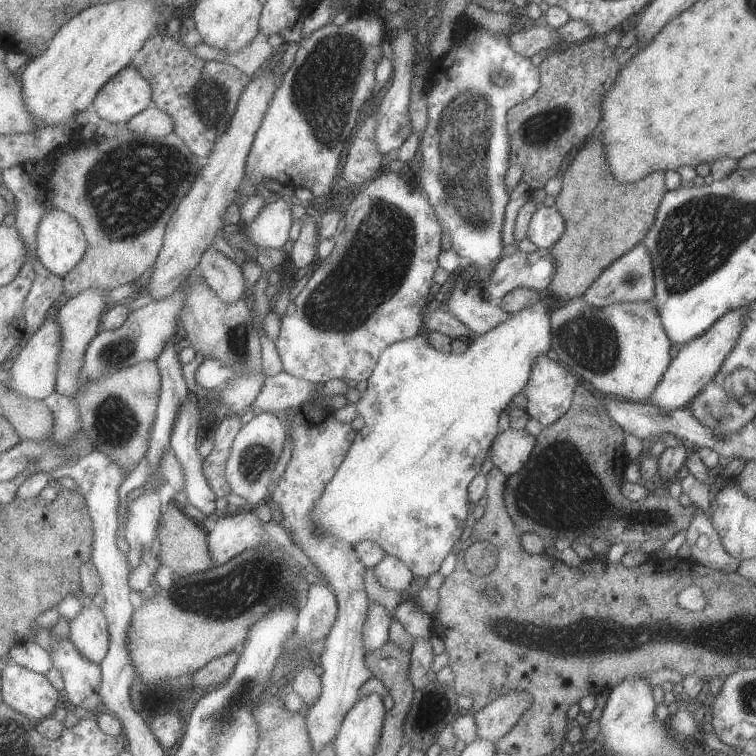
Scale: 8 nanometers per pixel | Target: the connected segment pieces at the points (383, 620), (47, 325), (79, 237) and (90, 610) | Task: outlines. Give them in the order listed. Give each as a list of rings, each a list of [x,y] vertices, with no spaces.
[[[370,600],[362,626],[364,652],[371,652],[383,646],[387,640],[390,624],[391,614],[379,602]]]
[[[51,310],[45,322],[27,343],[27,346],[18,354],[10,366],[9,390],[19,392],[25,398],[44,399],[57,390],[57,374],[59,374],[59,358],[63,352],[63,328],[59,322],[59,310]]]
[[[52,208],[43,218],[37,234],[39,259],[57,276],[67,276],[85,258],[88,238],[72,214]]]
[[[96,599],[83,603],[82,610],[69,623],[70,638],[85,658],[101,664],[107,658],[111,644],[109,620],[96,605]]]

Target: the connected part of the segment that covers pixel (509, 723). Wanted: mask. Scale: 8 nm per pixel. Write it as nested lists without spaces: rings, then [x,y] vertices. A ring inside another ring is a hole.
[[[509,690],[490,701],[473,714],[478,738],[495,744],[519,722],[529,706],[531,698],[521,690]]]

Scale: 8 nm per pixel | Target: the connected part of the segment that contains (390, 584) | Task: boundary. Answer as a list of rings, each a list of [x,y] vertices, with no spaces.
[[[384,555],[379,562],[373,567],[373,574],[377,582],[387,590],[405,593],[407,586],[414,580],[411,570],[397,560],[395,556]]]

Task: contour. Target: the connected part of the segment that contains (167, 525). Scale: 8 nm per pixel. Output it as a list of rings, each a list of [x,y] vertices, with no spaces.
[[[174,499],[170,500],[167,511],[162,514],[157,532],[162,546],[159,552],[160,560],[169,566],[176,576],[188,577],[215,568],[216,564],[209,550],[208,533],[201,523],[189,518]]]

